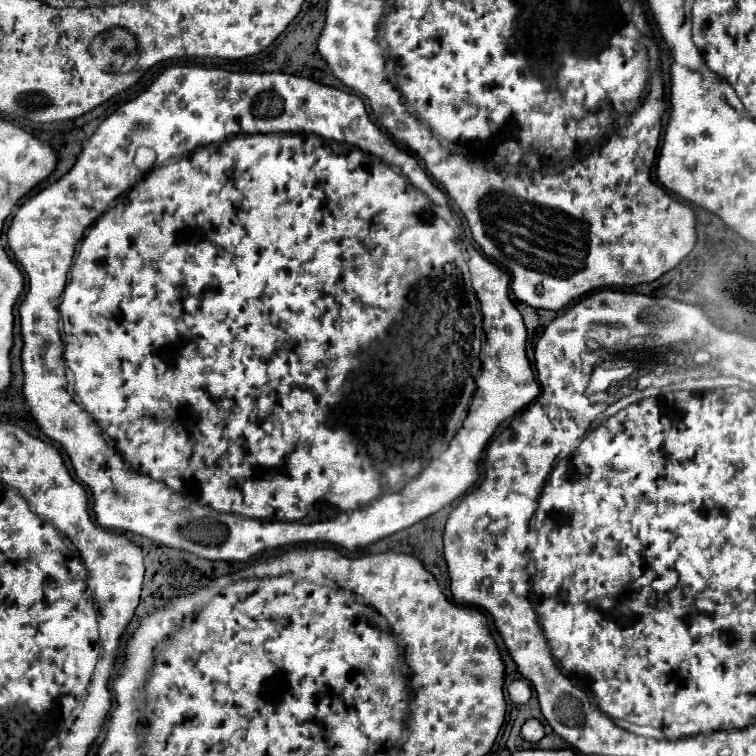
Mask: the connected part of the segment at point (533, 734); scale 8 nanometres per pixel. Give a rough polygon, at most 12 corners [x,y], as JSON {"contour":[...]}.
{"contour":[[538,719],[522,725],[522,737],[538,743],[544,737],[544,727]]}

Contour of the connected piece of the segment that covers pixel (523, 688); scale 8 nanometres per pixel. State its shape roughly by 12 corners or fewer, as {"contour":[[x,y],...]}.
{"contour":[[516,679],[508,685],[512,703],[524,705],[532,695],[528,681]]}

